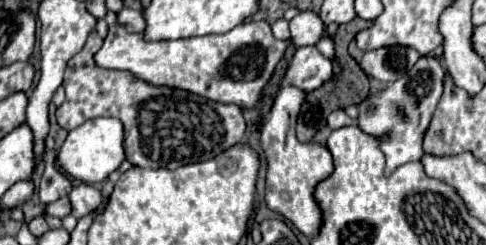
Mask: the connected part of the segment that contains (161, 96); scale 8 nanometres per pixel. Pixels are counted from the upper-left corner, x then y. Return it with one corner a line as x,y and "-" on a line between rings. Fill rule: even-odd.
94,30
84,48
68,62
64,74
66,100
56,108
56,120
62,128
74,130
86,120
116,116
124,124
126,160
132,166
170,170
210,160
244,140
246,122
242,110
234,104
220,104
178,88
154,86
126,70
100,68
94,62
94,54
100,46
102,38

